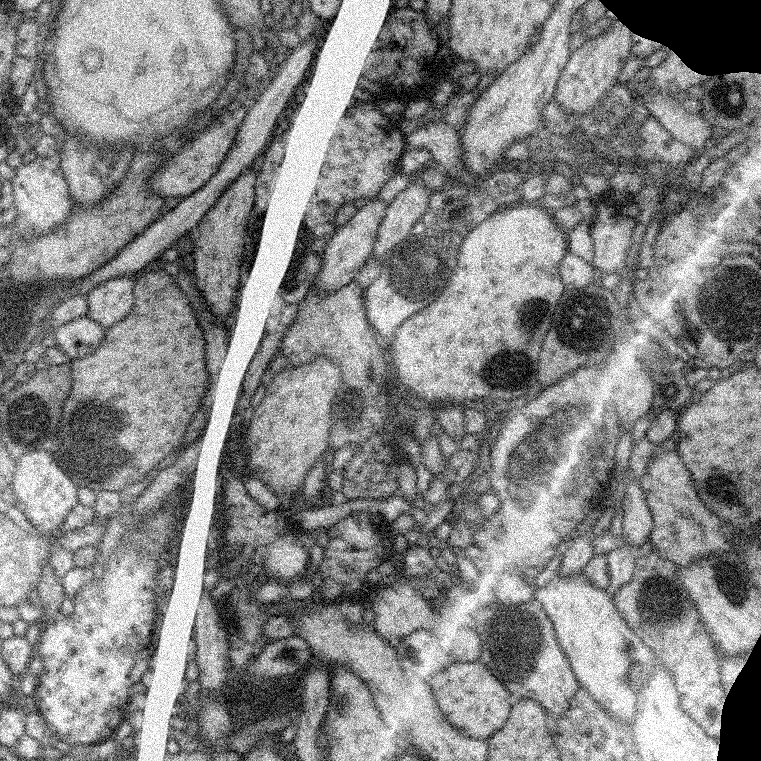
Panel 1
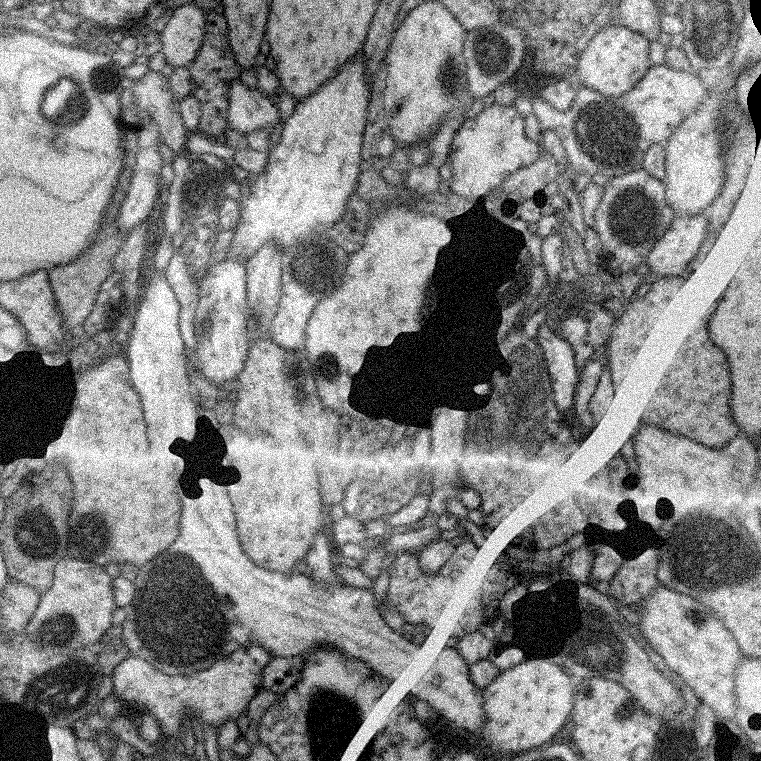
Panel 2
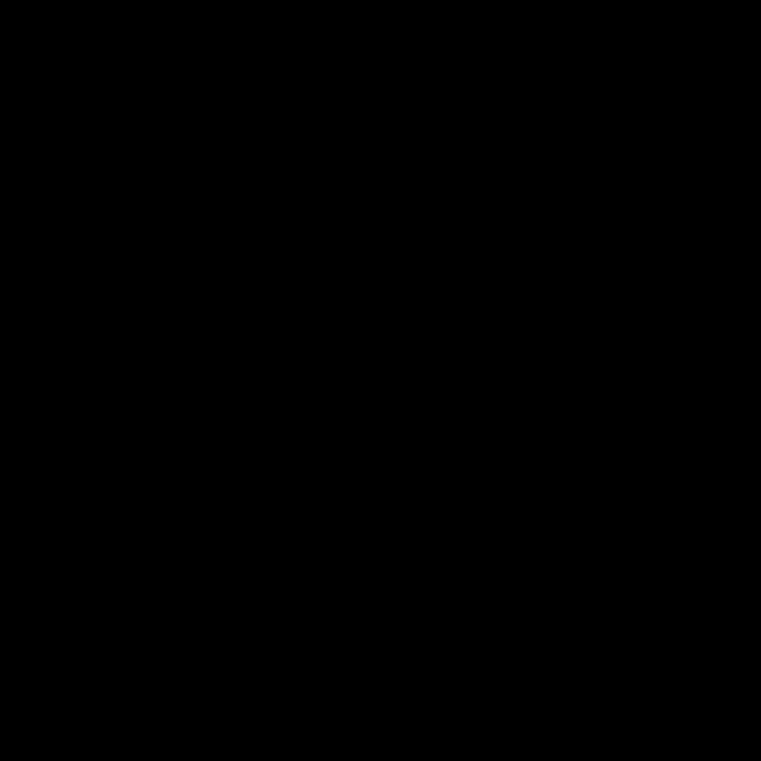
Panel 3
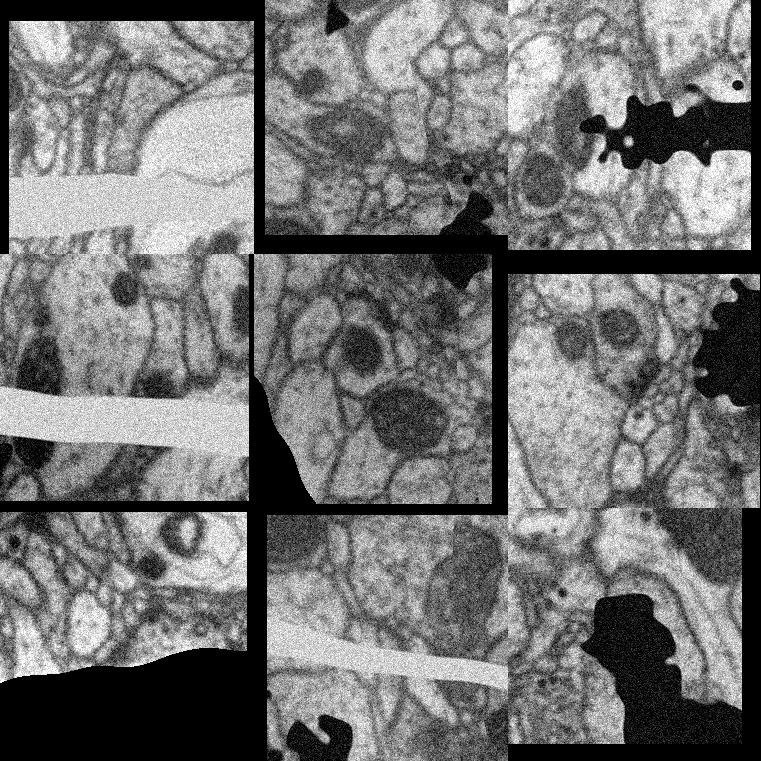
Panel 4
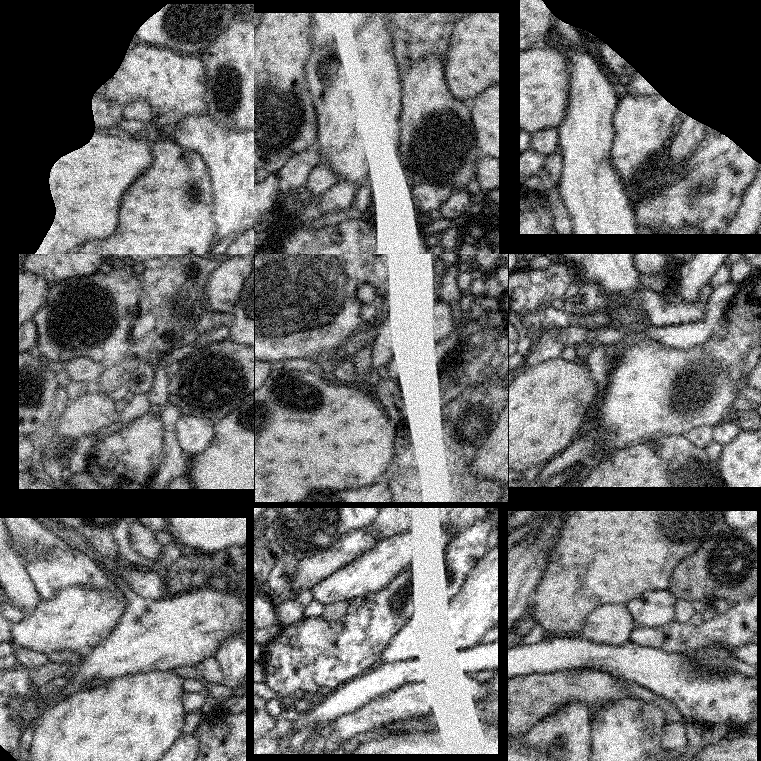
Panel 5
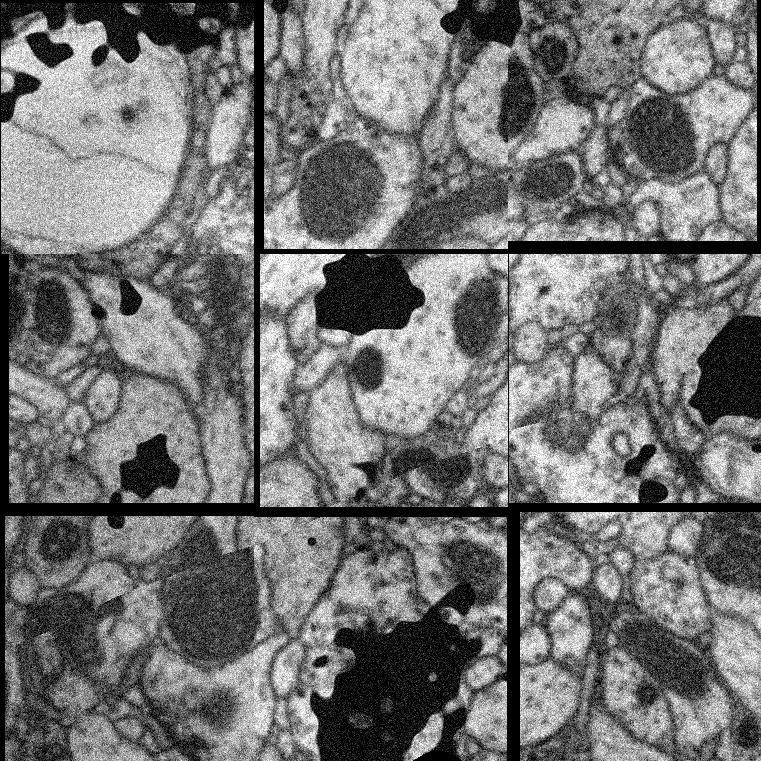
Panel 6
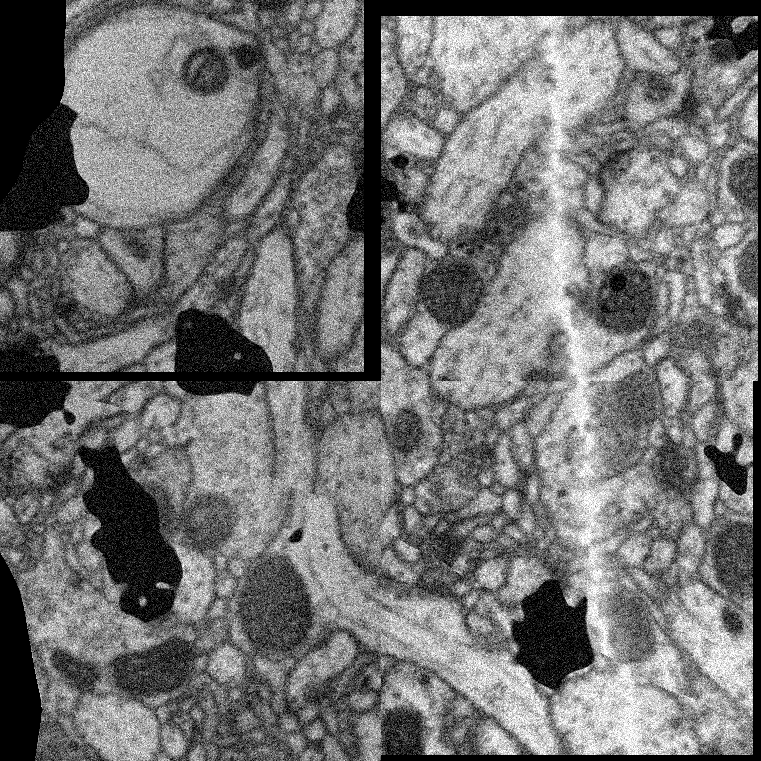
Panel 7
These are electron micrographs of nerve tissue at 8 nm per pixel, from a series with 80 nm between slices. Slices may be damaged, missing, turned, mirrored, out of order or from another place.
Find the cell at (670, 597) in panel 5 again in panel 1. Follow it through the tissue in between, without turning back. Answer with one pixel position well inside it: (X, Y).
(81, 337)

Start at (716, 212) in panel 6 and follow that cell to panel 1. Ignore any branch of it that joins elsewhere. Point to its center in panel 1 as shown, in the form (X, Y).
(729, 310)

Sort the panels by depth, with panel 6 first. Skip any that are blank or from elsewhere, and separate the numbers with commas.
6, 4, 2, 7, 5, 1

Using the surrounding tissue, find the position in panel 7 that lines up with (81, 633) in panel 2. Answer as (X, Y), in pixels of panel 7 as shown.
(180, 619)

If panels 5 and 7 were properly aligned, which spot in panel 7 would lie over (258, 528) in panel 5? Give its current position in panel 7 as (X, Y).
(482, 254)

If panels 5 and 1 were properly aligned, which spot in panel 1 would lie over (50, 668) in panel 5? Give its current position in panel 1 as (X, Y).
(591, 27)

